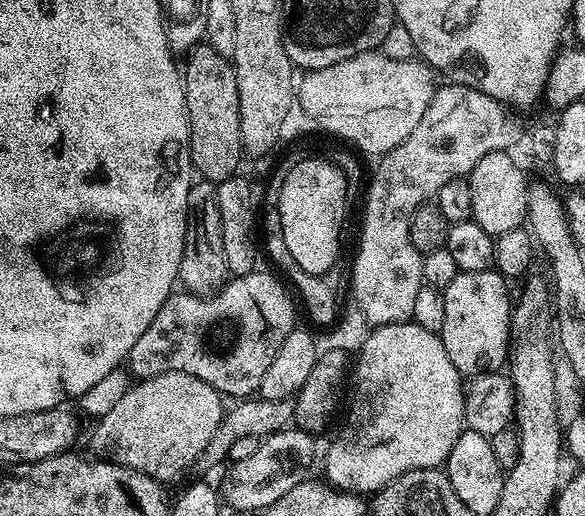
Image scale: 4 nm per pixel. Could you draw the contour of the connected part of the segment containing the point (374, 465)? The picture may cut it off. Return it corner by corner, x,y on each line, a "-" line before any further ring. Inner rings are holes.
414,322
381,324
371,329
355,357
354,368
355,364
356,373
350,376
352,401
348,404
348,417
324,456
327,483
344,493
375,494
410,470
441,467
466,425
465,385
454,362
450,362
450,354
446,354
446,346
439,335

